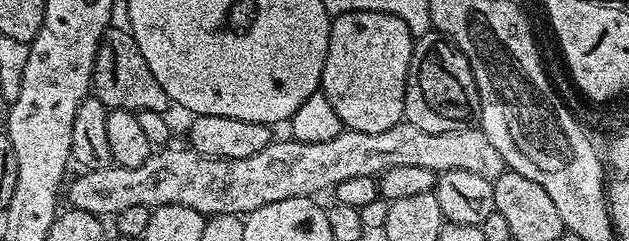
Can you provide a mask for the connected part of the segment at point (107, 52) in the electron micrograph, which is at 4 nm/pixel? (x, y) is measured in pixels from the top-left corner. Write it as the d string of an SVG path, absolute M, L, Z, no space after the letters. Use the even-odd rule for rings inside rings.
M115 26L109 27L100 40L98 54L94 58L90 92L110 110L121 108L135 113L150 110L164 114L170 108L166 90L162 90L162 86L158 86L158 78L150 74L150 66L146 66L146 58L142 58L142 50L138 50L138 42L134 42L131 31Z

